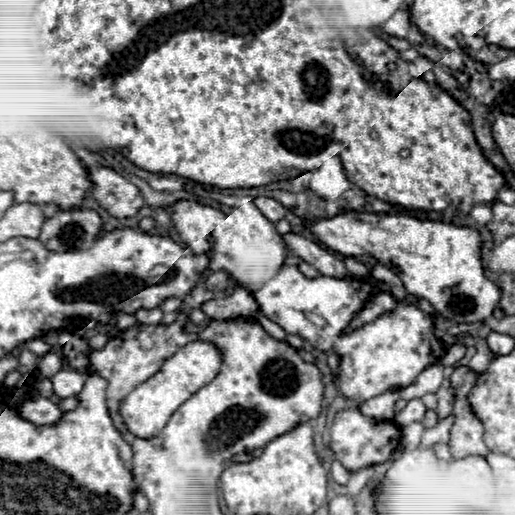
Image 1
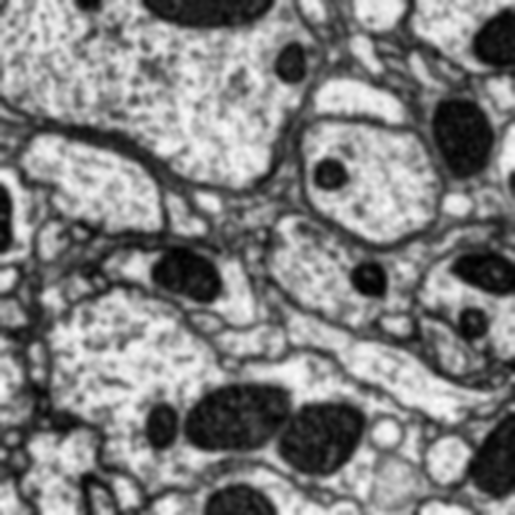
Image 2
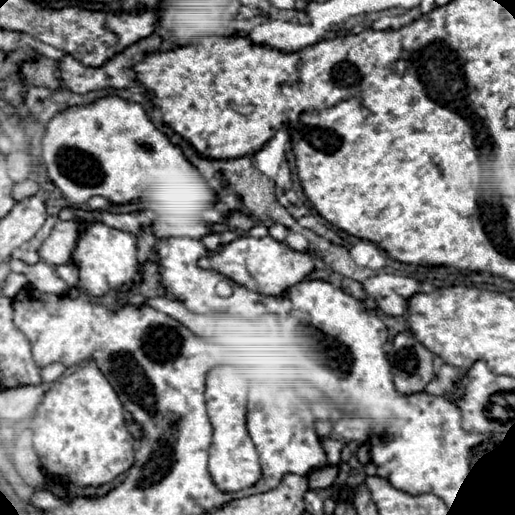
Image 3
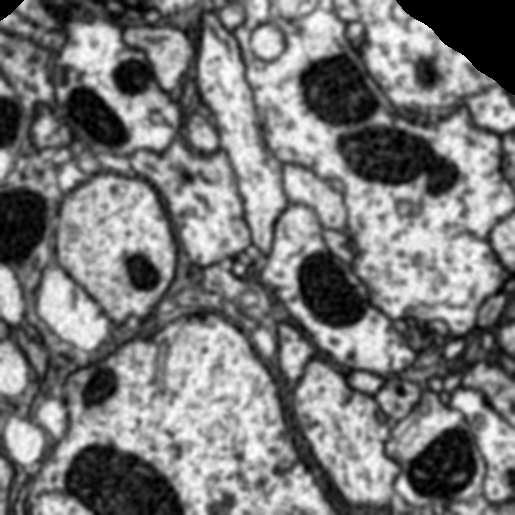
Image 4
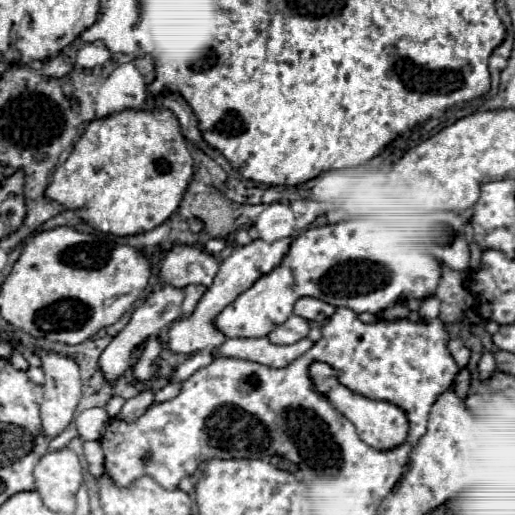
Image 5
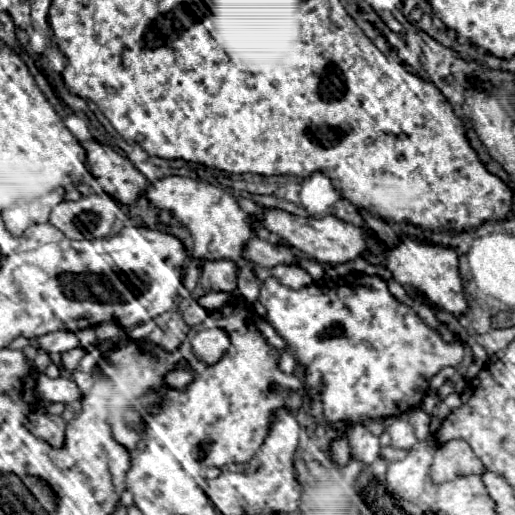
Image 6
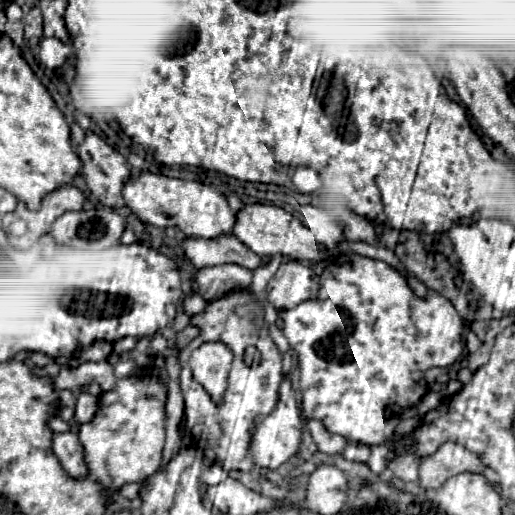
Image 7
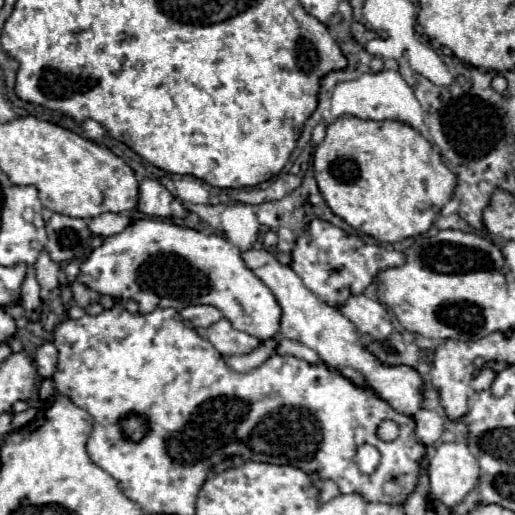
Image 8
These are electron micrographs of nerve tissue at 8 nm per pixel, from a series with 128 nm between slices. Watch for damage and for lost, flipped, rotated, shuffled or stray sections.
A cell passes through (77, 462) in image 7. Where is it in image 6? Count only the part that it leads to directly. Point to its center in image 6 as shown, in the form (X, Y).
(51, 429)

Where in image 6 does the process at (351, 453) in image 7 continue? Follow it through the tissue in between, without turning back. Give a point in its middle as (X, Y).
(364, 448)

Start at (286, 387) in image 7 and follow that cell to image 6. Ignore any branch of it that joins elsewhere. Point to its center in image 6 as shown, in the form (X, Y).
(255, 497)

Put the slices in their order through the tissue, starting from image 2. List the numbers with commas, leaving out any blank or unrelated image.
2, 4, 8, 5, 3, 1, 6, 7

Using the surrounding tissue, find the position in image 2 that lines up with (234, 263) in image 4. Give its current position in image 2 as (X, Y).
(272, 238)

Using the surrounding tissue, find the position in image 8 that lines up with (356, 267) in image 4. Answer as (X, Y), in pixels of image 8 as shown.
(175, 312)

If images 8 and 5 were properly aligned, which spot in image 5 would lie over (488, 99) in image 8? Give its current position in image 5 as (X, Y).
(26, 99)

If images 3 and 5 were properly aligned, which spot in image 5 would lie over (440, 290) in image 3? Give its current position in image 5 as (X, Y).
(412, 155)

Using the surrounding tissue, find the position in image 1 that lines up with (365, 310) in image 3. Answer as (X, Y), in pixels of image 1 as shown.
(132, 231)

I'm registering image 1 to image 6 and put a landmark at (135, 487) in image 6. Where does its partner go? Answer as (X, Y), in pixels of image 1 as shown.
(146, 477)

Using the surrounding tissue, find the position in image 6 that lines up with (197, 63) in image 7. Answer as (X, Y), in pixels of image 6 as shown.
(192, 51)

